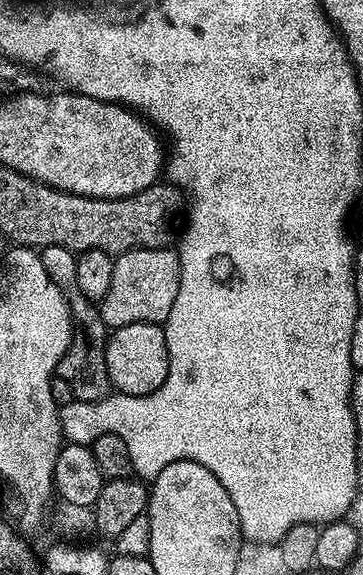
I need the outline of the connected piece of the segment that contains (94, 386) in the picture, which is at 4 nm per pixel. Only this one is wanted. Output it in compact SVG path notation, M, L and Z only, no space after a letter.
M45 246L41 250L41 264L45 264L45 272L49 272L49 280L61 288L65 300L71 309L71 343L67 355L59 361L57 377L66 380L69 388L73 388L76 399L80 402L96 402L112 393L113 387L109 380L109 368L105 364L105 352L109 328L101 316L99 306L81 292L81 284L77 284L76 251L60 246Z

